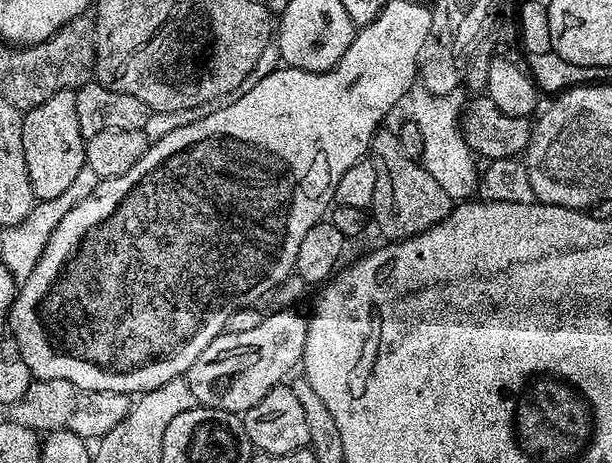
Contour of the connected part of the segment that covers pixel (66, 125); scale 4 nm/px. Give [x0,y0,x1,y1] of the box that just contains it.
[22,89,86,202]

